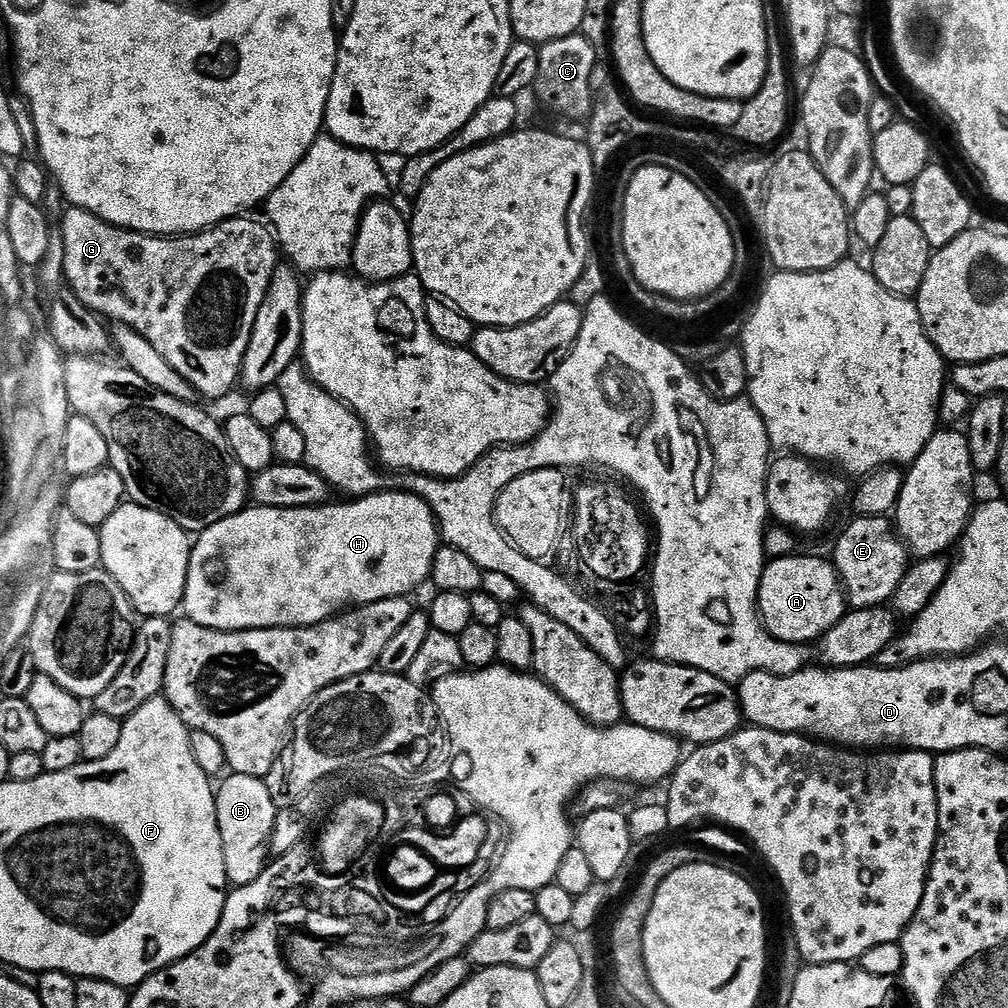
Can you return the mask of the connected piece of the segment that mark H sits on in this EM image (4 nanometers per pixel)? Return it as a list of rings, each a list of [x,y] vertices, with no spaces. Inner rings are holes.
[[[381,490],[371,496],[353,499],[348,504],[329,502],[319,508],[262,508],[245,507],[244,511],[226,518],[222,522],[214,522],[195,537],[192,544],[192,557],[189,560],[189,574],[186,578],[185,594],[182,601],[182,612],[198,626],[213,628],[219,632],[249,632],[255,628],[305,628],[321,624],[322,621],[345,610],[355,609],[362,604],[373,604],[390,598],[411,597],[415,588],[429,583],[432,575],[432,563],[436,557],[436,549],[441,547],[442,537],[436,523],[436,515],[430,510],[428,503],[415,496],[413,492],[399,490],[388,492]]]

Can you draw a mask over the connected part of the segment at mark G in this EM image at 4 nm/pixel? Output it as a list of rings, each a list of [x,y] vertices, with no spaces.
[[[69,207],[58,224],[58,235],[64,243],[64,278],[67,287],[72,287],[71,295],[97,316],[108,322],[125,324],[138,334],[142,334],[142,338],[146,338],[146,342],[150,342],[150,346],[154,346],[154,350],[158,350],[158,354],[162,354],[162,358],[166,358],[166,362],[170,362],[170,366],[174,366],[174,370],[178,370],[178,374],[182,374],[182,378],[186,378],[186,382],[190,382],[192,389],[201,397],[220,400],[232,387],[237,387],[242,358],[246,354],[246,346],[250,346],[250,334],[254,330],[254,318],[258,318],[258,306],[262,306],[262,298],[270,286],[270,278],[278,263],[278,244],[273,233],[264,224],[265,229],[258,221],[248,219],[252,218],[223,220],[213,228],[205,228],[202,232],[186,236],[149,236],[146,232],[132,232],[129,228],[119,228],[118,225],[106,222],[81,208]]]

